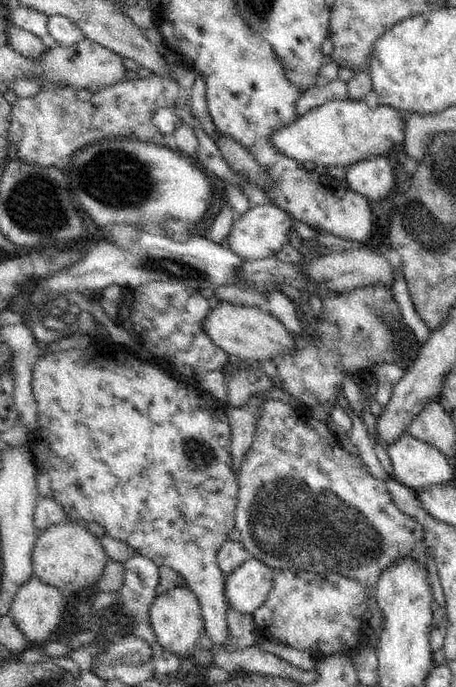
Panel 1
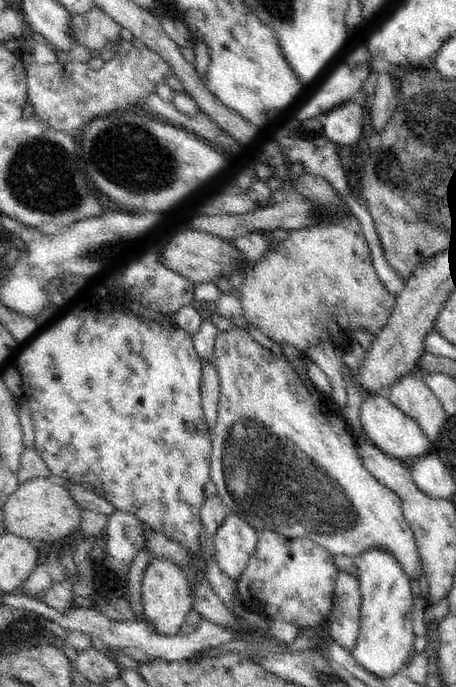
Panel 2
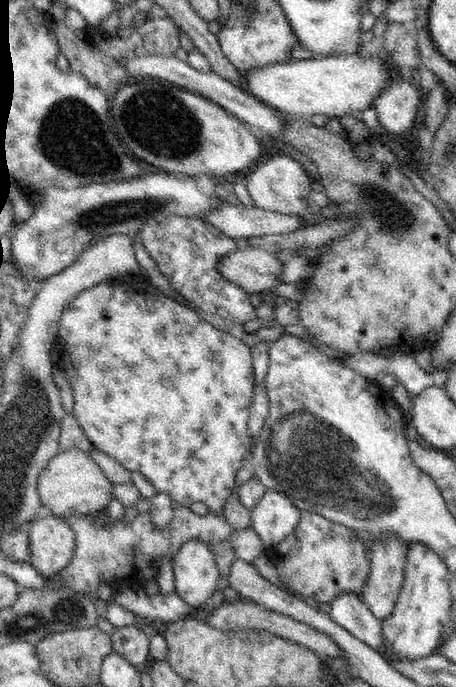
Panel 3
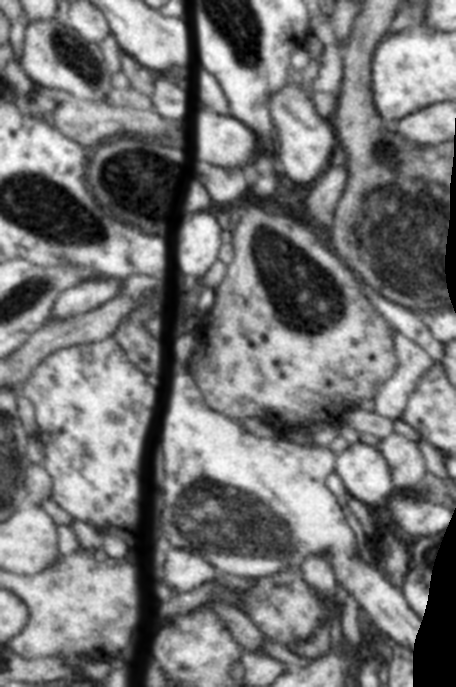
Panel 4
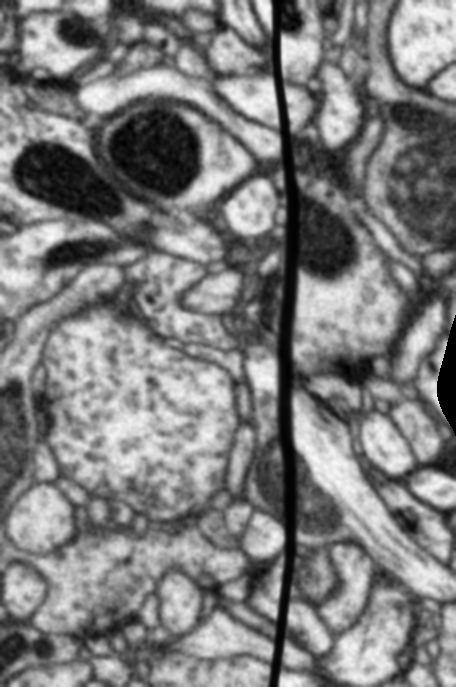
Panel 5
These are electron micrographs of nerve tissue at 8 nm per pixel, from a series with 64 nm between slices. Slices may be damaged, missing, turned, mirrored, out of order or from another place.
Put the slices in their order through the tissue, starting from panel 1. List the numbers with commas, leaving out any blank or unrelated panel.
1, 2, 3, 5, 4

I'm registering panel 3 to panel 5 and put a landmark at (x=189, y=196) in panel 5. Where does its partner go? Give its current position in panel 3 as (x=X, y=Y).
(x=202, y=166)

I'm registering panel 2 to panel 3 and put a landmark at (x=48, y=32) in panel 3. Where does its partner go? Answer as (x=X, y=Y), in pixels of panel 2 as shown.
(x=17, y=71)

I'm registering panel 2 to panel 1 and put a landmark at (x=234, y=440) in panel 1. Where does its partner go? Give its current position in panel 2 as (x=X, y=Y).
(x=207, y=377)

